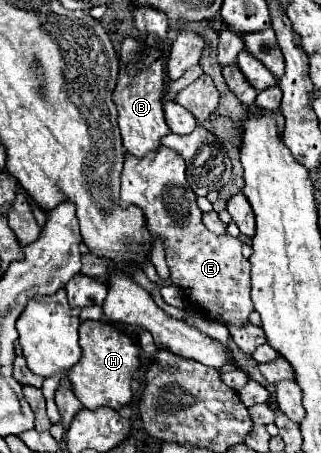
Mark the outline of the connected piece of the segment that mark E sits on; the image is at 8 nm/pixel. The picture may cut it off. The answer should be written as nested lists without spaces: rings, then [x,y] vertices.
[[[158,147],[146,157],[124,155],[120,207],[136,205],[146,215],[146,227],[152,237],[162,237],[166,245],[166,263],[170,279],[180,287],[188,301],[206,317],[244,325],[254,303],[250,299],[250,261],[242,257],[242,241],[228,235],[214,235],[202,223],[202,211],[196,205],[196,195],[186,181],[186,165],[174,149]]]

